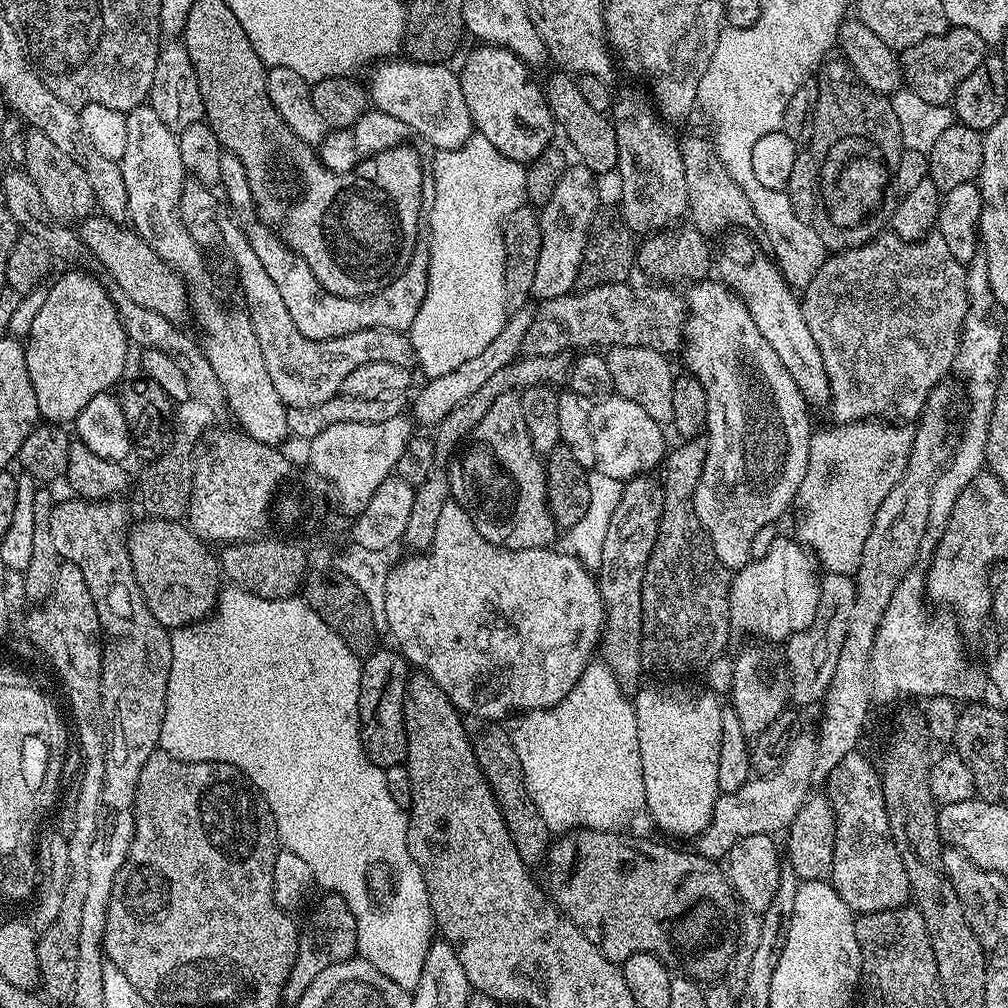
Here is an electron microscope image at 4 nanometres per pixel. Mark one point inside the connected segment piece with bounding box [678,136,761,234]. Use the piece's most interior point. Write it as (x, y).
(716, 202)

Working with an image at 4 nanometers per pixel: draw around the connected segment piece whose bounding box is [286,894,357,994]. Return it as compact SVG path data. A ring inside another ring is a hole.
M324 894L324 897L312 908L308 921L299 929L300 941L296 951L296 961L292 972L288 976L287 991L299 994L306 990L306 986L314 980L317 974L326 970L339 960L350 960L357 955L356 950L356 919L346 906L341 896L335 894Z

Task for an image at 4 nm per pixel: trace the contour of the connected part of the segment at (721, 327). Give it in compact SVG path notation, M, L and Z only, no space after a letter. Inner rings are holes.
M716 278L701 280L693 283L689 288L692 289L686 292L688 318L684 322L682 357L684 356L684 364L688 367L685 369L694 378L698 378L698 382L702 382L702 390L706 390L706 406L708 407L708 427L706 429L708 453L706 454L706 466L702 470L702 478L698 482L698 490L694 490L694 510L698 514L702 526L708 532L710 542L714 546L714 554L718 554L718 562L722 562L722 566L726 566L730 570L739 570L752 559L750 542L754 538L754 534L758 534L758 530L762 530L762 526L776 524L779 516L788 507L793 507L802 480L806 477L806 464L814 425L812 426L812 420L808 417L808 411L810 411L808 401L798 390L798 386L786 370L786 366L782 364L782 358L778 358L778 354L774 352L774 346L770 346L770 342L766 342L766 338L762 338L762 330L758 330L750 310L740 301L739 296L727 284Z

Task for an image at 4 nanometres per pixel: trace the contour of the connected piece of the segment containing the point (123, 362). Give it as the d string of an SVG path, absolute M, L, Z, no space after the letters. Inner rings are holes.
M83 270L64 271L68 272L62 273L56 281L51 281L53 284L52 288L47 289L46 306L42 306L38 318L34 318L34 326L24 344L26 370L30 370L30 382L34 382L34 394L38 398L41 417L49 424L61 426L75 421L76 416L95 395L107 393L121 383L120 375L128 364L130 349L130 341L118 310L99 279L93 273Z

